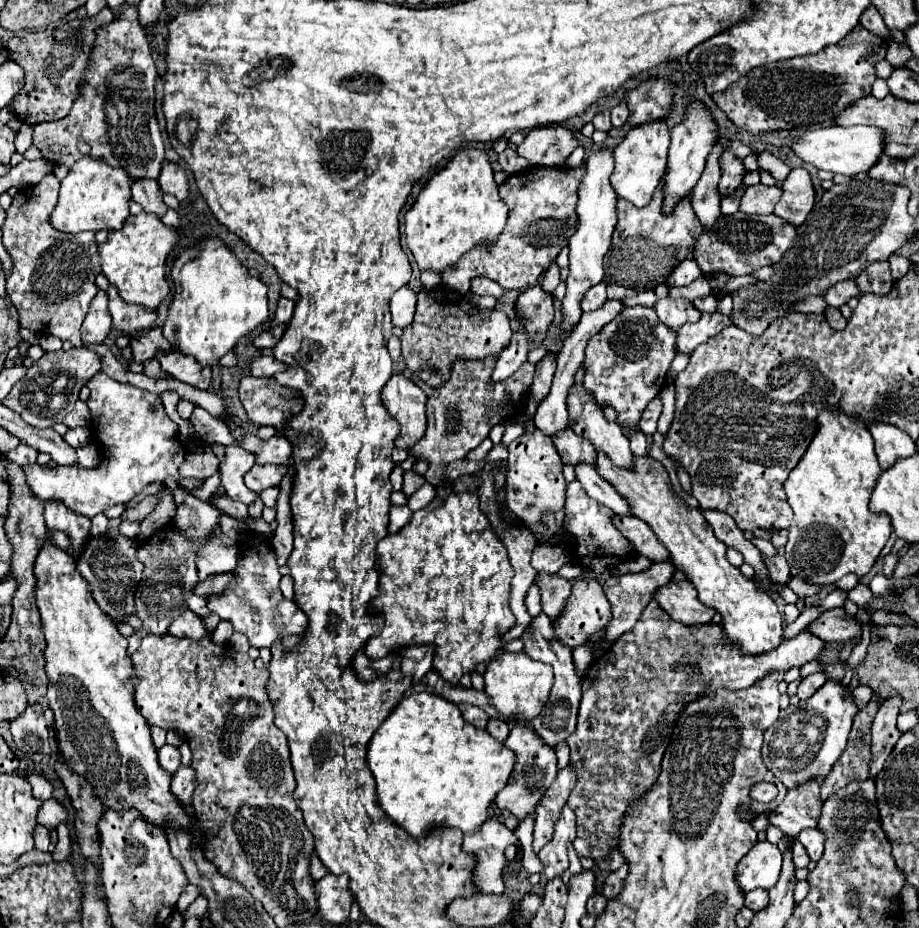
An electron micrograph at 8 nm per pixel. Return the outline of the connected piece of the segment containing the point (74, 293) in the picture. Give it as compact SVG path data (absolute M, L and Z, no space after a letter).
M51 173L41 183L37 183L35 187L27 189L27 191L19 191L13 197L13 205L9 207L7 219L1 227L3 229L3 245L13 259L13 271L7 277L7 297L17 307L23 327L27 327L35 333L45 333L45 327L47 327L47 333L59 337L61 341L69 339L75 347L79 347L81 345L79 329L81 329L81 323L85 319L87 307L89 307L89 303L97 291L95 277L101 271L101 257L97 251L95 233L69 235L69 233L57 231L51 225L49 217L51 217L55 203L57 203L57 191L59 191L59 179Z

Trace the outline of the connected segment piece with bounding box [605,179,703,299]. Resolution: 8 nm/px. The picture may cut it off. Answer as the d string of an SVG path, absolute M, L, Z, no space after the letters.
M661 179L657 193L647 207L635 207L625 199L617 201L617 225L609 253L605 257L605 283L609 299L625 299L641 291L655 289L669 279L673 269L683 259L693 257L693 249L699 235L703 233L703 227L691 211L691 193L685 195L669 213L665 213L663 187L665 181Z

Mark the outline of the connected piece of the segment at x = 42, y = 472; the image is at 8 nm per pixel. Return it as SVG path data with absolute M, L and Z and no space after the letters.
M101 371L89 379L87 387L91 389L91 397L87 401L91 411L91 431L101 445L103 459L93 469L49 465L41 467L37 463L25 467L23 471L27 485L41 503L63 503L71 511L91 519L97 513L103 513L107 507L131 501L151 483L165 483L167 477L173 477L177 487L187 493L203 485L201 479L187 477L185 481L179 475L179 467L185 463L187 449L179 437L177 423L167 417L159 395L137 389L129 383L119 383Z

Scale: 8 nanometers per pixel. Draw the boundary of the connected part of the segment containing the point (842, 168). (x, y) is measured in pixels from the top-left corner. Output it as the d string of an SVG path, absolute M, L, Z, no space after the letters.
M865 125L817 127L817 129L805 131L805 135L793 145L793 151L805 163L811 163L817 169L855 177L859 173L867 173L885 153L885 131L879 127L865 127Z

